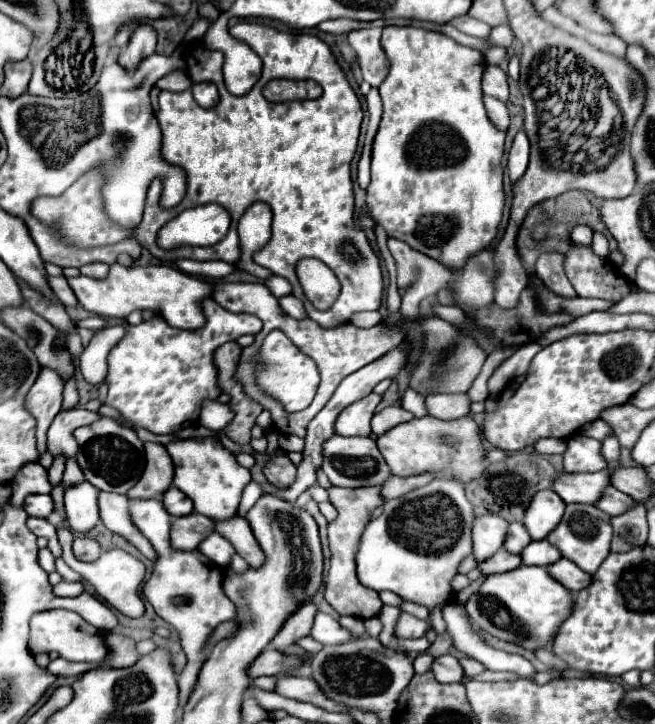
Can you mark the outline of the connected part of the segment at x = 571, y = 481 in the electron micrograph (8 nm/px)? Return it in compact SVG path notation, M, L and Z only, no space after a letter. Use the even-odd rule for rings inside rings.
M602 469L588 475L562 473L552 489L566 503L596 503L604 495L606 487L612 485L610 475L612 475L610 469Z

